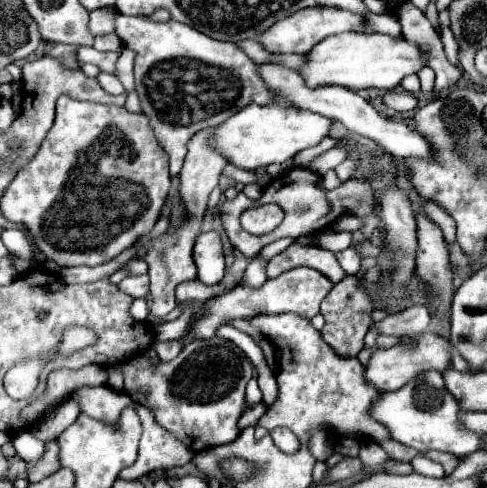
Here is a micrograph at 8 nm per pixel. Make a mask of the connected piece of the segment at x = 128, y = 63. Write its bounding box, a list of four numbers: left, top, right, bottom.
[118,49,135,91]

